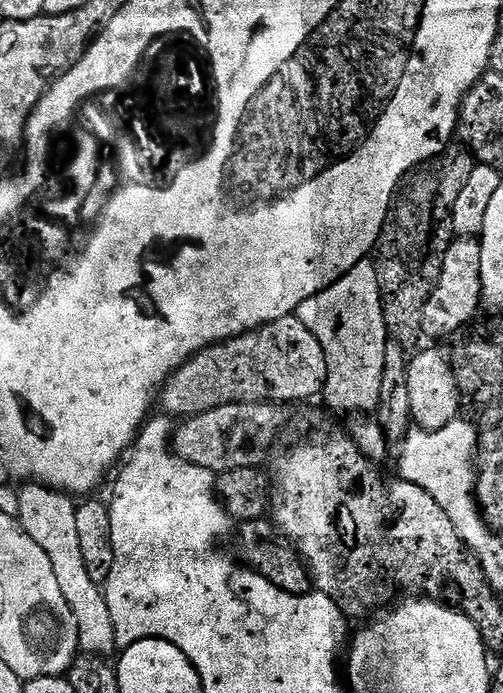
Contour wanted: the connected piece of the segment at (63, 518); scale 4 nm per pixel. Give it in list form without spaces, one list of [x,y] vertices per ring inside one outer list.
[[[28,482],[19,489],[19,521],[20,525],[46,550],[46,558],[50,558],[50,566],[54,570],[54,575],[58,581],[58,587],[62,589],[62,594],[66,598],[70,611],[74,613],[74,619],[78,622],[78,642],[80,643],[80,652],[90,656],[111,657],[111,652],[117,651],[116,639],[114,638],[114,622],[110,618],[110,606],[108,597],[101,585],[90,578],[86,571],[86,561],[82,558],[82,549],[80,539],[78,538],[78,525],[76,522],[76,505],[77,501],[67,492],[58,492],[55,488],[48,488],[45,484]]]

